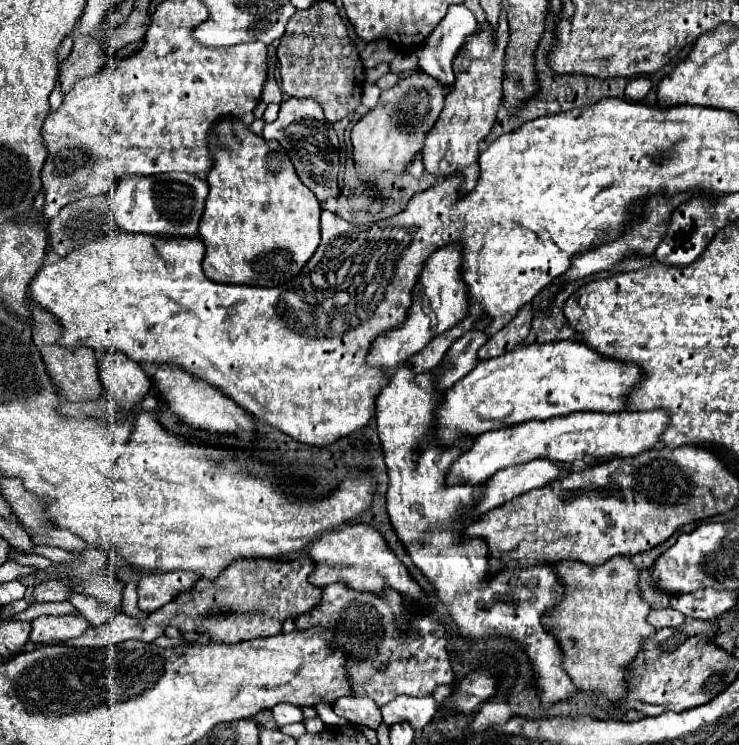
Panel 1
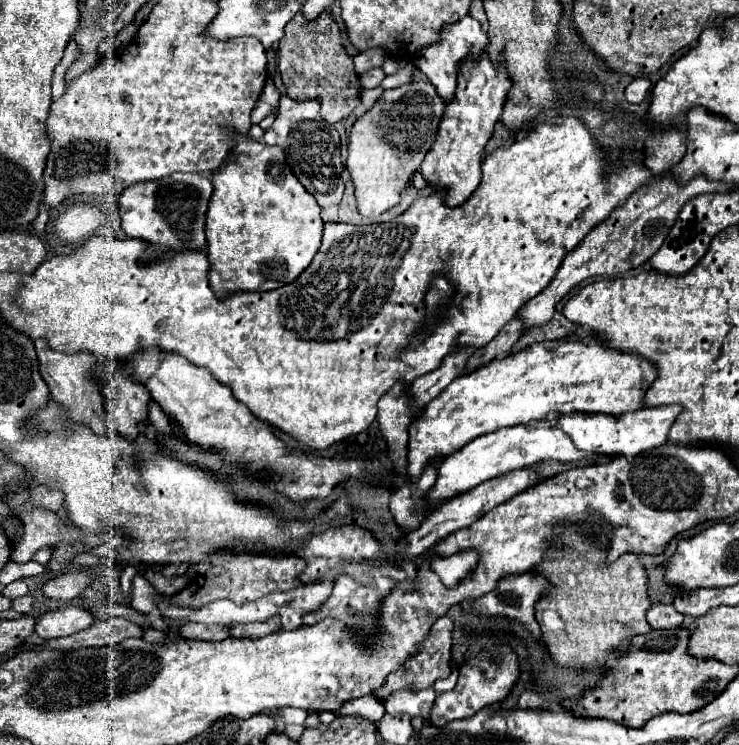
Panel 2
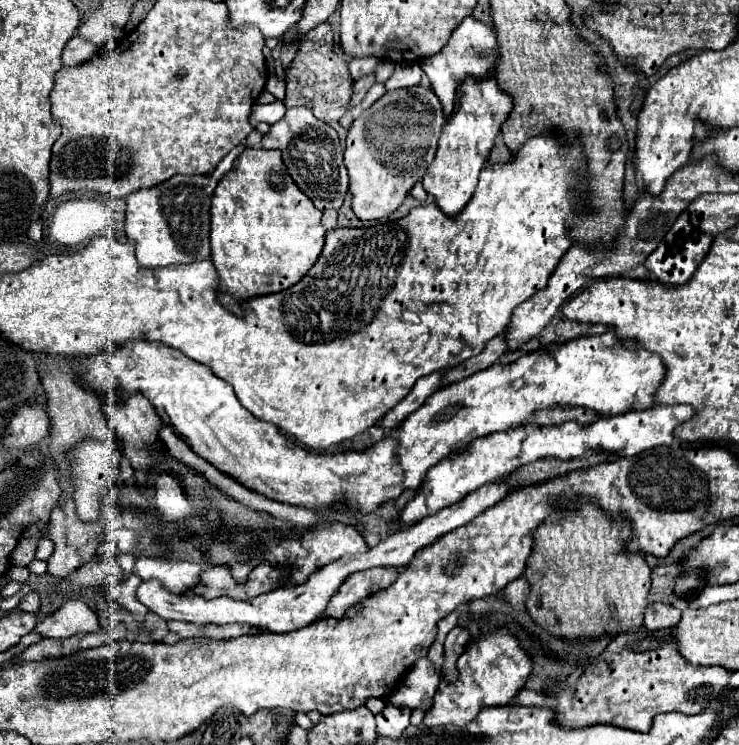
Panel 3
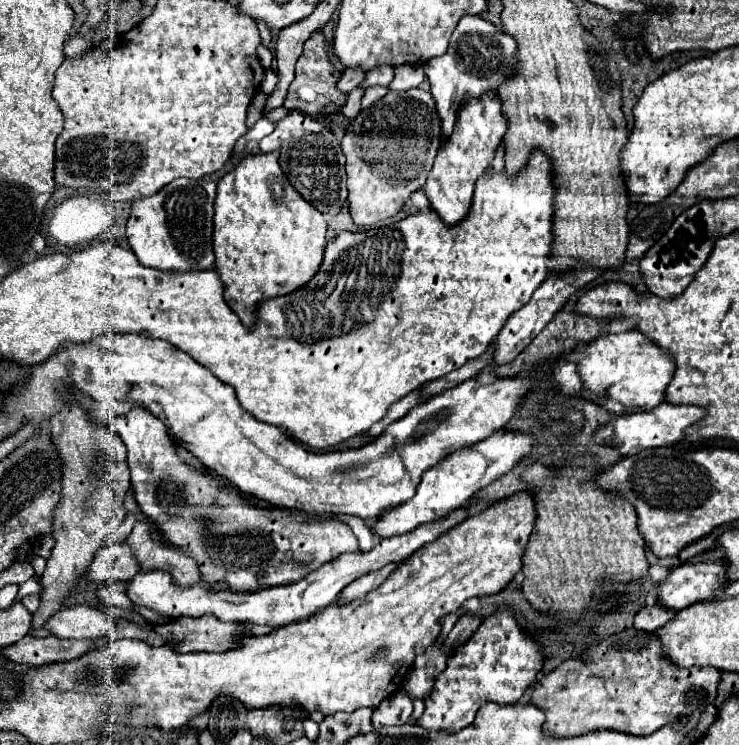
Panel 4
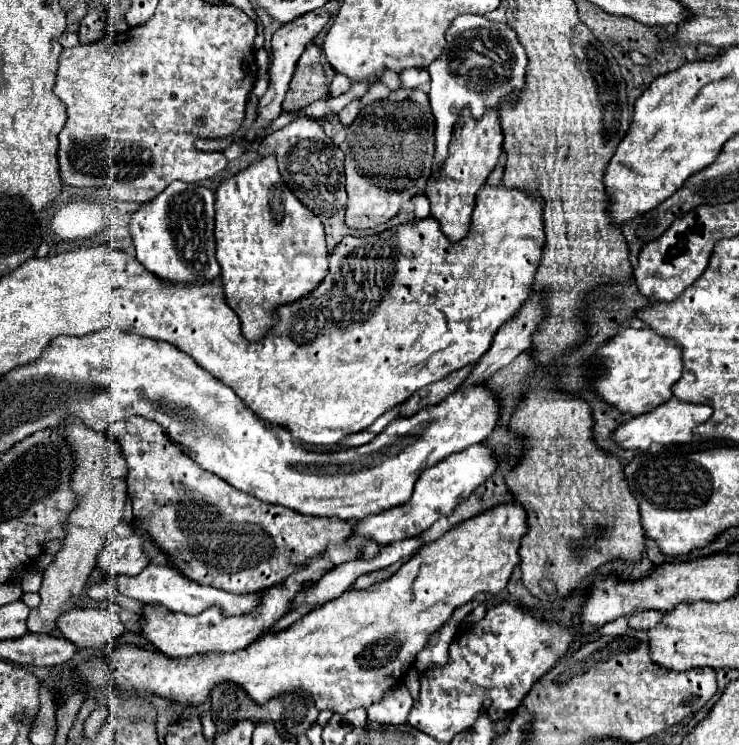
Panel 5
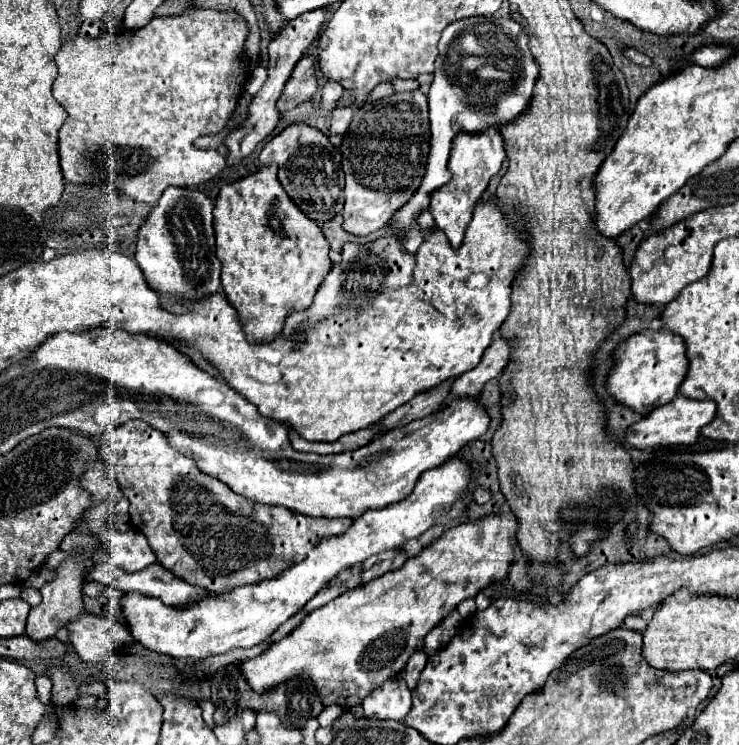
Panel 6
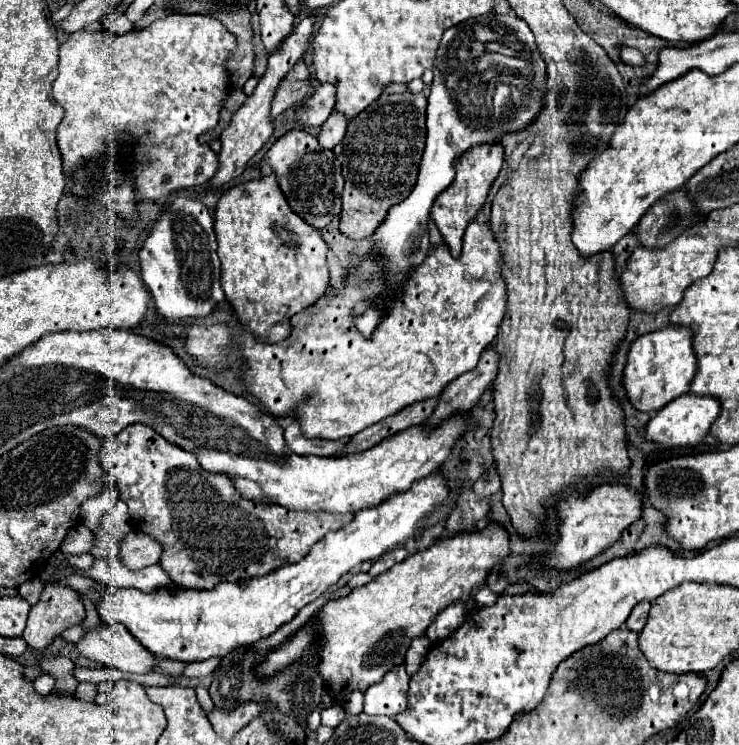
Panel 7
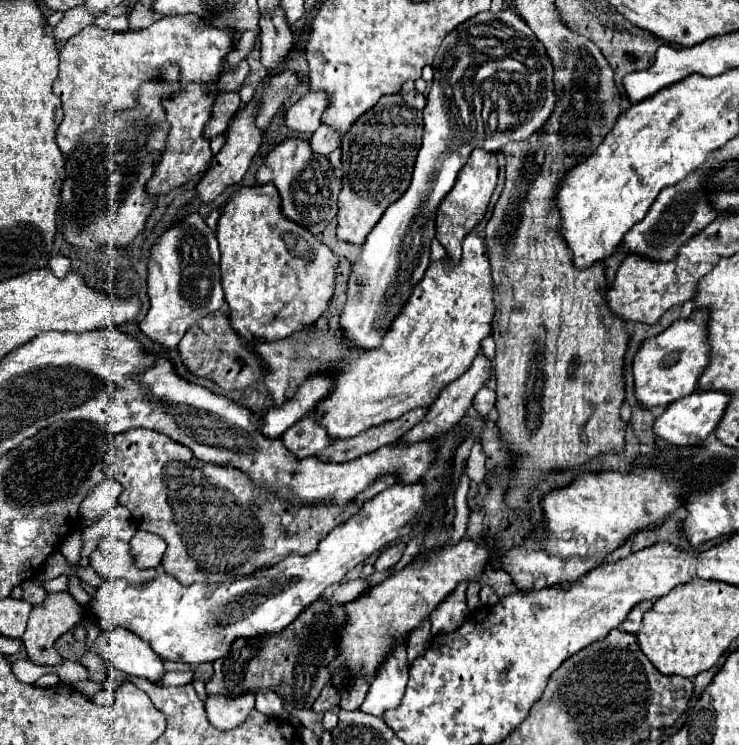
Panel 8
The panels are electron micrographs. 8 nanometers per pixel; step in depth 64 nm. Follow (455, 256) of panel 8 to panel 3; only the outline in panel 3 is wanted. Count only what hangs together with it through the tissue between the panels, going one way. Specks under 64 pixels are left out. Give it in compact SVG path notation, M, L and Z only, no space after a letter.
M488 76L482 82L474 82L468 78L460 86L454 112L442 128L436 158L428 166L428 172L422 182L424 190L430 196L434 196L436 206L446 216L458 216L468 204L468 200L472 198L472 192L478 184L478 174L486 166L488 154L494 148L496 134L500 132L500 126L508 118L510 108L512 108L512 100L508 94L504 94L498 88L494 76Z

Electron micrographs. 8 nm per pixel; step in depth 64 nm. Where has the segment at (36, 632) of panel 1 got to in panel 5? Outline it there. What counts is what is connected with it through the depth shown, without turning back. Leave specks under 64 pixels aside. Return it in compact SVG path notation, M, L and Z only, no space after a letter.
M74 608L58 618L58 630L66 640L82 650L102 650L124 634L124 626L116 614L108 610Z

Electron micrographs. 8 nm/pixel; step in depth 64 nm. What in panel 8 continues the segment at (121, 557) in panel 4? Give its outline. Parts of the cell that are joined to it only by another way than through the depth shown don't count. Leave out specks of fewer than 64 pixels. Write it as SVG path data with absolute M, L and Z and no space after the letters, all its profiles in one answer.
M138 530L132 536L130 546L132 546L132 556L136 558L138 568L158 568L168 544L160 536Z

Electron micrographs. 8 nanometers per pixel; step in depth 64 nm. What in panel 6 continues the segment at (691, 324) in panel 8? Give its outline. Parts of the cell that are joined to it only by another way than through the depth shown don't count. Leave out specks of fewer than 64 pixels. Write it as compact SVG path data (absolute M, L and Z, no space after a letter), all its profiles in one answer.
M644 330L630 336L616 350L618 378L622 378L622 404L640 414L650 414L654 408L668 404L680 390L686 378L688 356L682 336L670 330Z

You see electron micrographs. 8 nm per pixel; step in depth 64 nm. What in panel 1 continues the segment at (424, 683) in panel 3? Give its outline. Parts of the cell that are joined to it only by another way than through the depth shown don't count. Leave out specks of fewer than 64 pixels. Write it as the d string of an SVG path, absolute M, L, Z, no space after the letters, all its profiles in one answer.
M396 696L396 700L384 704L384 724L410 722L414 728L424 728L438 714L438 704L432 696Z

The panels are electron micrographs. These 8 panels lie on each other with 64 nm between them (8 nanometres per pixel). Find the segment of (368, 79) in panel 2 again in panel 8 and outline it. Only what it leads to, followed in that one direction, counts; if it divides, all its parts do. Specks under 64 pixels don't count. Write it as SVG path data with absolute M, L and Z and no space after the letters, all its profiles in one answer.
M320 126L308 140L310 148L314 154L320 154L320 156L326 156L330 152L334 152L338 146L340 146L340 138L338 134L330 128L330 126Z

